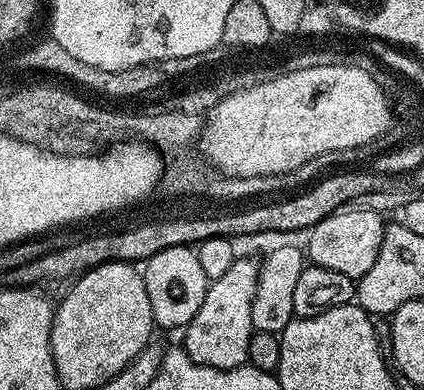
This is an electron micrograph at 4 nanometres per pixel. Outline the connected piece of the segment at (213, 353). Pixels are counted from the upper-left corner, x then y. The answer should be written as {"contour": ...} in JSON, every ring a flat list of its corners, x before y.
{"contour":[[237,256,234,264,230,264,229,270,223,276,209,281,202,308,194,312,194,320,190,320,182,330,182,348,188,353,190,360,219,370,233,370,247,363,250,336,254,332,252,301,258,288,259,271,260,262,257,259]]}

